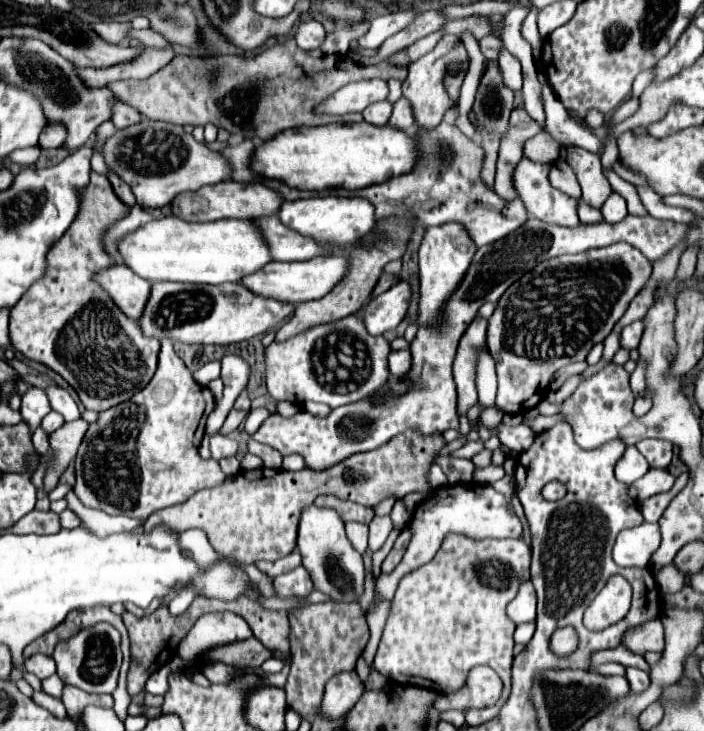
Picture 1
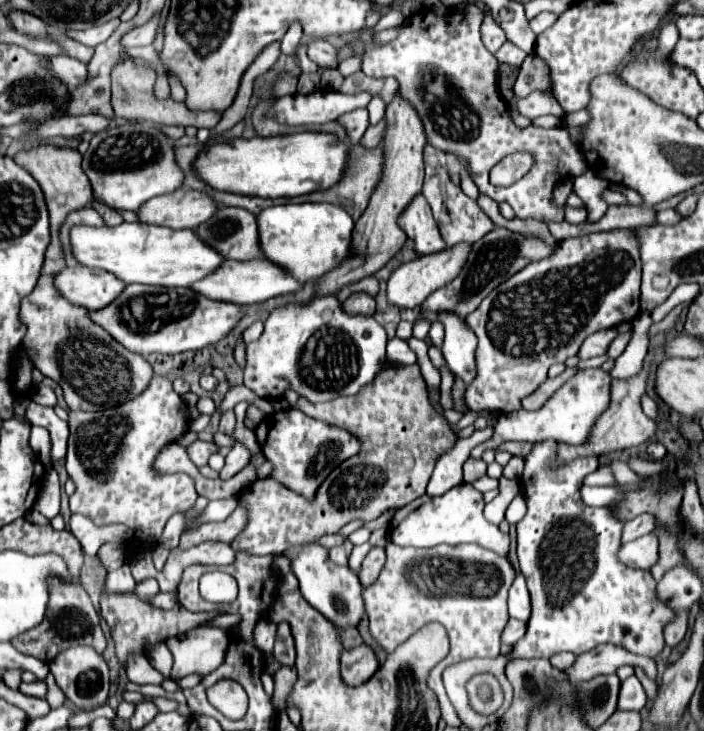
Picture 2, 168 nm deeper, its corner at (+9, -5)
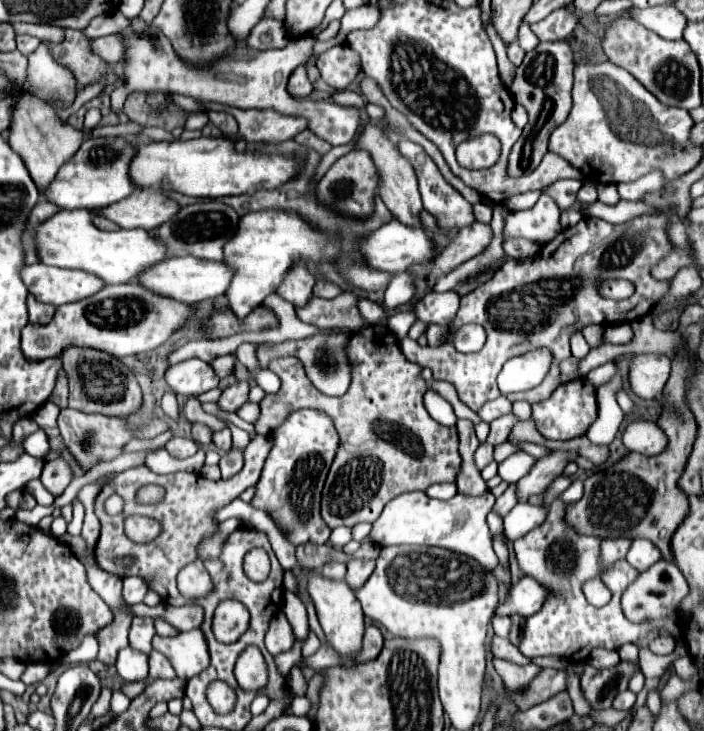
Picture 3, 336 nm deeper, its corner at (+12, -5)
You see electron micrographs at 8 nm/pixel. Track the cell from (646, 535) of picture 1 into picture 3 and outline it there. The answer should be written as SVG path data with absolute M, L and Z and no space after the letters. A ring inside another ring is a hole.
M634 539L632 547L626 555L626 561L636 567L640 573L648 567L652 567L658 559L660 559L660 549L656 549L656 545L652 545L652 541L648 539Z

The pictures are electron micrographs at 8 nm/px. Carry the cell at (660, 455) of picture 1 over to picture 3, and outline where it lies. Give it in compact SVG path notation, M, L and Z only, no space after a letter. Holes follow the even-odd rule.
M632 421L622 437L628 451L642 455L658 455L666 447L664 431L652 421Z

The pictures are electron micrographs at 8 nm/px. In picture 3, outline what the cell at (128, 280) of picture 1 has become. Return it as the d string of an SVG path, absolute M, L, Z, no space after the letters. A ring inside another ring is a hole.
M26 265L22 269L22 279L28 291L42 303L52 303L56 307L82 301L96 295L106 283L94 273L84 273L76 269L56 269L48 265Z

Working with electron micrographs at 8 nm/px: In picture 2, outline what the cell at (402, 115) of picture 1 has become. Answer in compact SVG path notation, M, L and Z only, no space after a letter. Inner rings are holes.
M381 121L381 123L375 125L375 127L369 127L369 129L365 131L363 139L361 139L361 145L363 145L365 149L375 149L375 147L381 143L381 139L383 139L383 129L385 129L385 121Z

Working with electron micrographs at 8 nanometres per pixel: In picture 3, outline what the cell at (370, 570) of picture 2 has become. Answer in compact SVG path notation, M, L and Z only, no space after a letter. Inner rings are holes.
M352 559L352 561L348 561L346 583L352 589L360 589L360 585L364 585L368 581L368 577L372 575L374 565L376 565L374 559Z

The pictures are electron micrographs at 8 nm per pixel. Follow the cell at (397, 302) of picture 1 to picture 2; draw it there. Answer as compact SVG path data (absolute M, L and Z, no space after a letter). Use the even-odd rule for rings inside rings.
M459 243L453 247L447 247L439 253L431 253L431 255L423 255L417 257L409 263L403 263L399 269L393 271L389 283L387 283L387 299L391 305L397 307L419 307L429 293L437 291L439 287L445 287L447 283L451 283L463 269L463 265L467 263L467 257L471 253L471 243Z

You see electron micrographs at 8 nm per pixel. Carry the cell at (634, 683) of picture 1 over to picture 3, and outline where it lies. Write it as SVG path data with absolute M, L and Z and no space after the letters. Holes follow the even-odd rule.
M626 689L624 693L618 693L612 707L614 709L632 709L636 703L636 693L632 693L630 689Z

